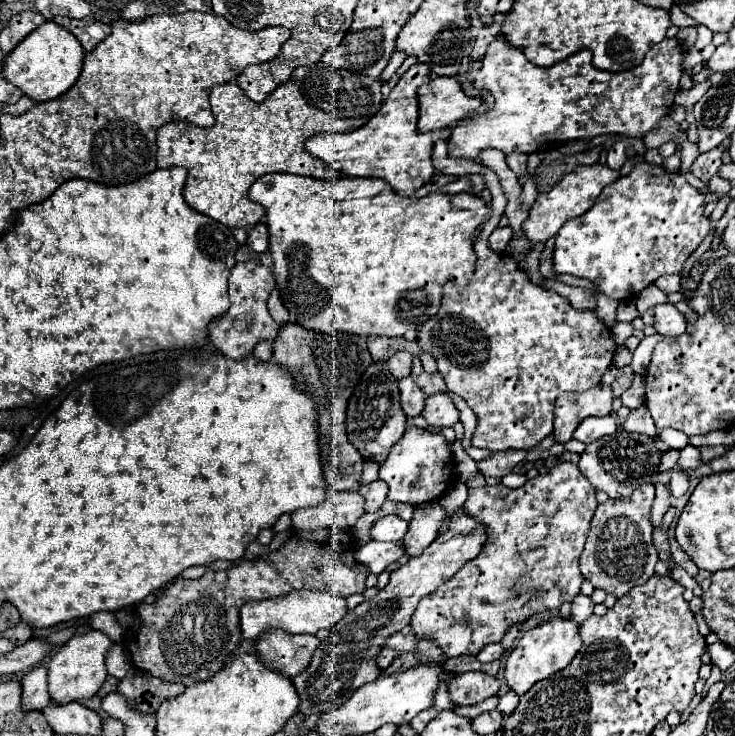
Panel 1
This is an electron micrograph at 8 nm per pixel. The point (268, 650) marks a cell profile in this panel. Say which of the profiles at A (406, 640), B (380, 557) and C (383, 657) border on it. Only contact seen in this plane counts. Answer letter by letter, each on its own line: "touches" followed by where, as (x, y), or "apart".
A: apart
B: apart
C: apart

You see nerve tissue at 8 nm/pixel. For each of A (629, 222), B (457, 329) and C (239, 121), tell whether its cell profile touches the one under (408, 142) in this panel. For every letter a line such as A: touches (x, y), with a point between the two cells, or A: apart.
A: apart
B: touches (433, 165)
C: touches (336, 133)

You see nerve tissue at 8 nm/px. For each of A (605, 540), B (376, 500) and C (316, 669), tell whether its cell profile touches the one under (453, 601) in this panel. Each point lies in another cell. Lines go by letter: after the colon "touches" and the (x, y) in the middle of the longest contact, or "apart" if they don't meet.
A: touches (584, 544)
B: apart
C: touches (462, 566)

